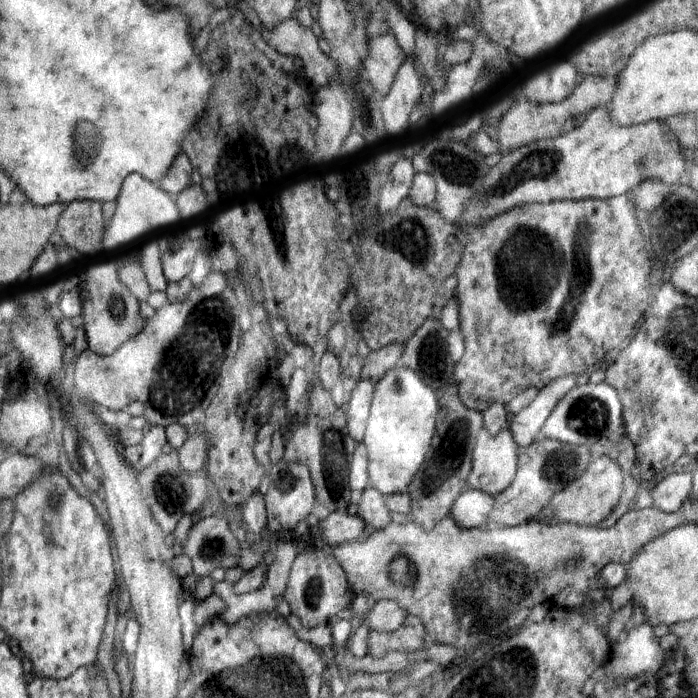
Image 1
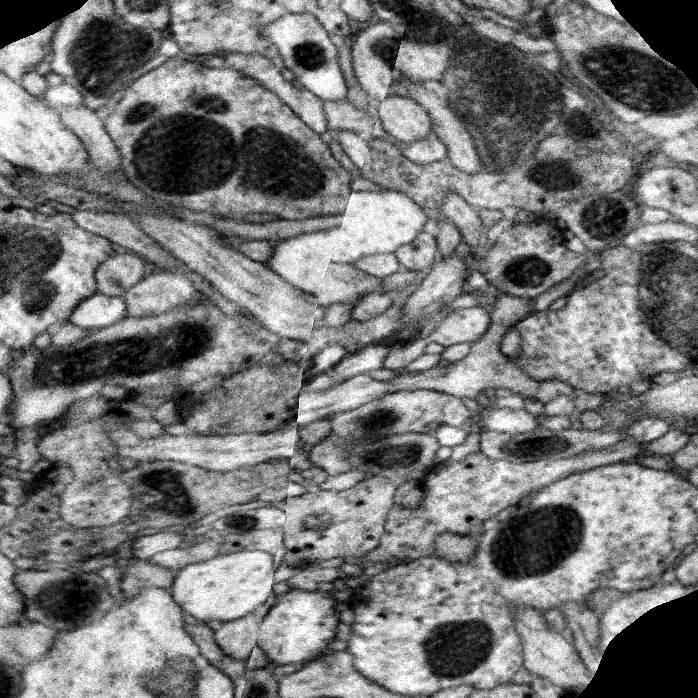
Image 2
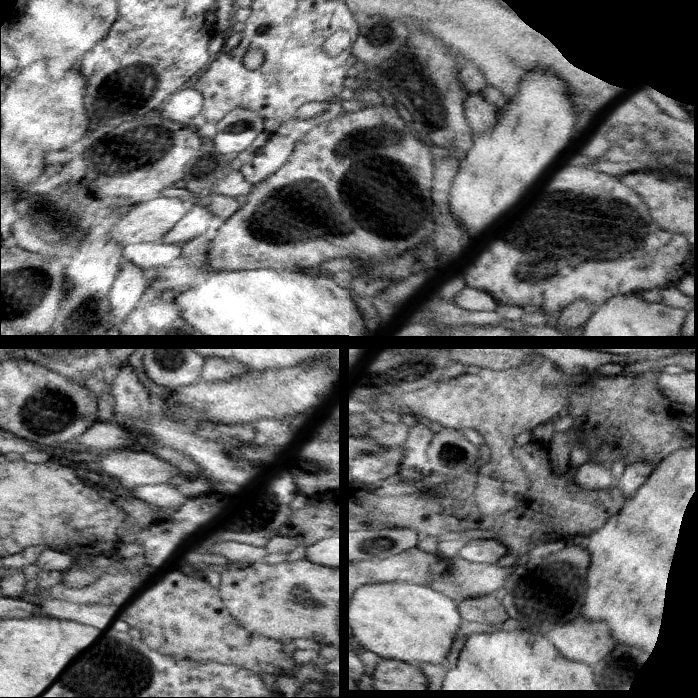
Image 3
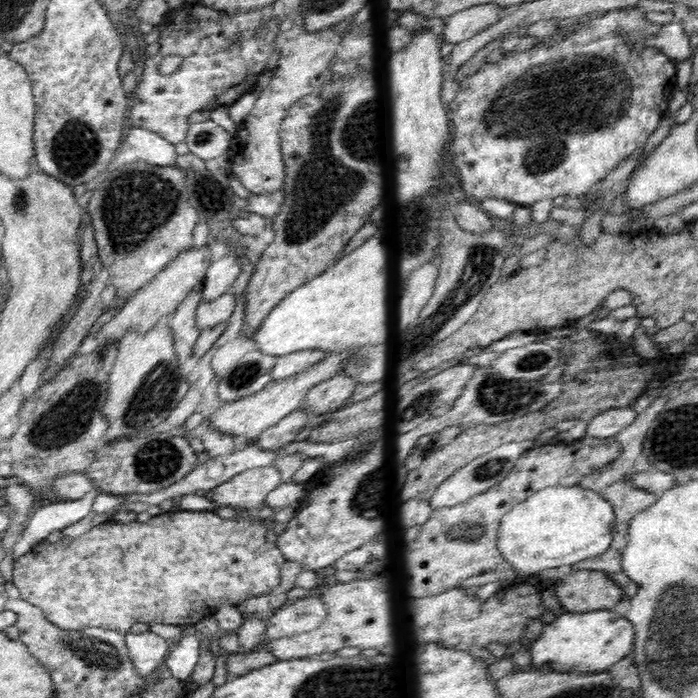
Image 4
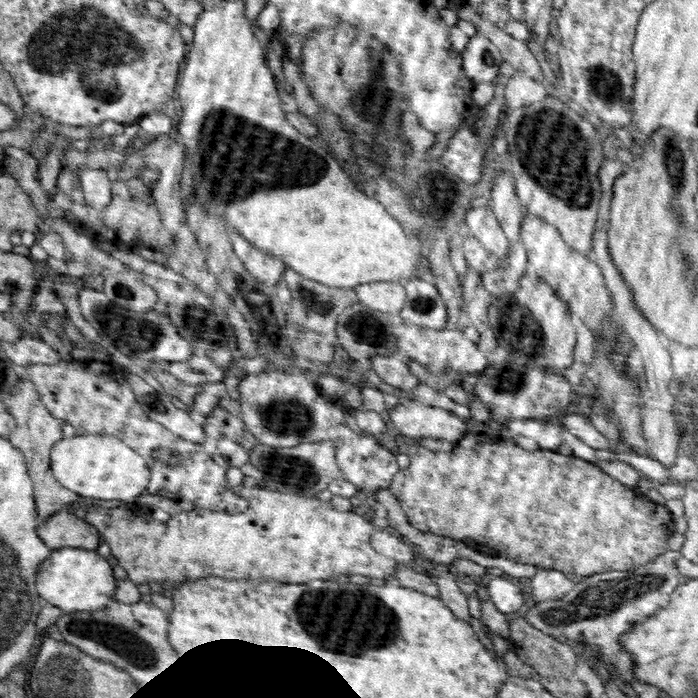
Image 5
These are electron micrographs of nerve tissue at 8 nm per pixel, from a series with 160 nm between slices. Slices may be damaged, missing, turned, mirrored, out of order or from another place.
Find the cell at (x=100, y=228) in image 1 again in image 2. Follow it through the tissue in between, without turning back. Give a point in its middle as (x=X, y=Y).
(x=240, y=637)

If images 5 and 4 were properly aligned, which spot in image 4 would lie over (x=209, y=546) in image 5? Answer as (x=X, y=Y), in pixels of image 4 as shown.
(x=428, y=628)

